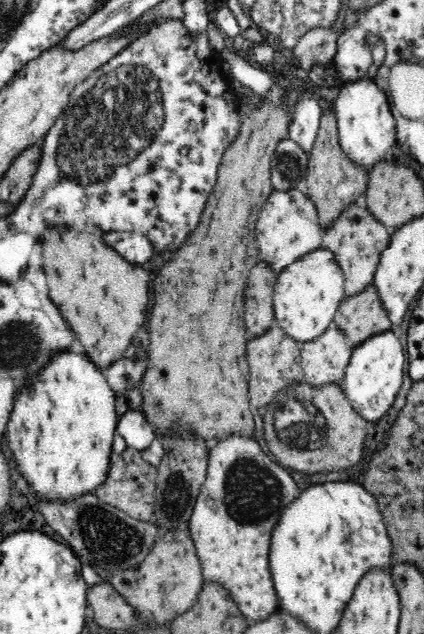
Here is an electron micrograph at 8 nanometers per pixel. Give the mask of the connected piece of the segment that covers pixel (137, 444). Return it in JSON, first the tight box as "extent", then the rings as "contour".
{"extent":[116,411,157,450],"contour":[[[128,411],[119,416],[116,431],[130,448],[147,450],[157,437],[154,427],[146,416],[138,411]]]}

